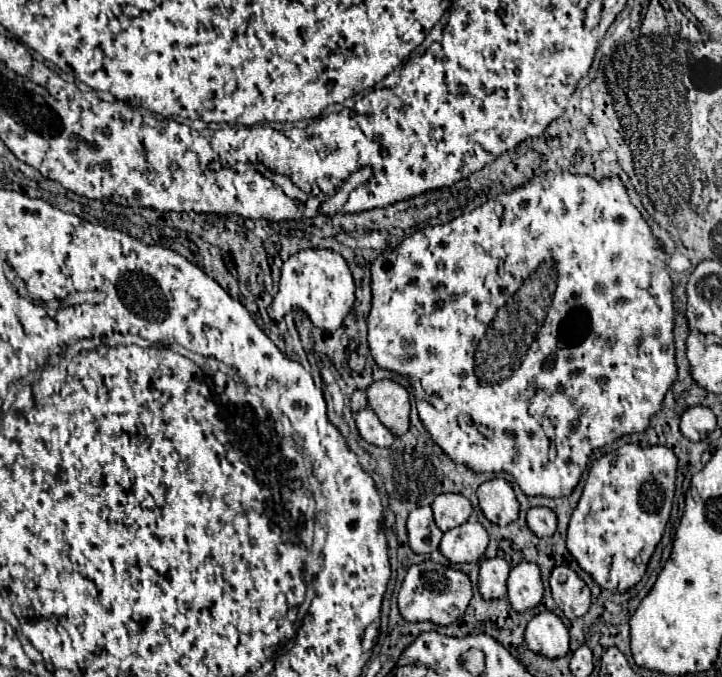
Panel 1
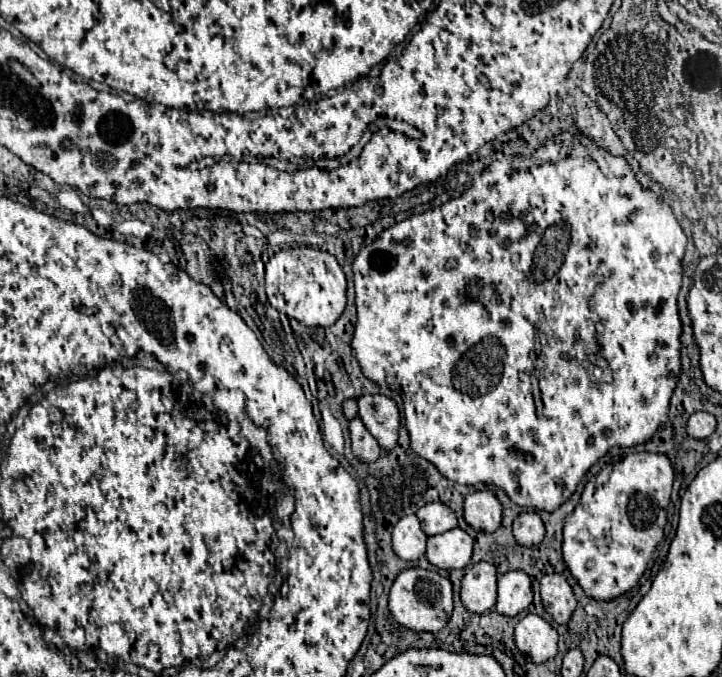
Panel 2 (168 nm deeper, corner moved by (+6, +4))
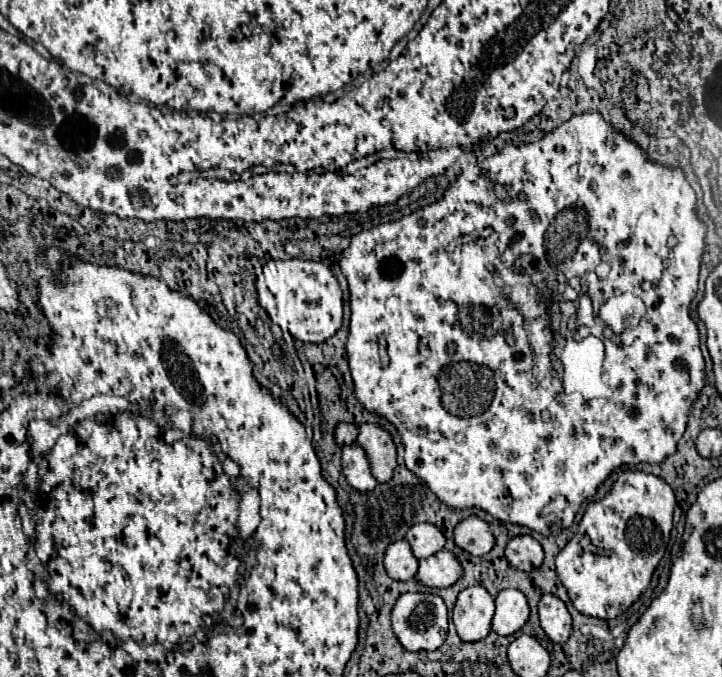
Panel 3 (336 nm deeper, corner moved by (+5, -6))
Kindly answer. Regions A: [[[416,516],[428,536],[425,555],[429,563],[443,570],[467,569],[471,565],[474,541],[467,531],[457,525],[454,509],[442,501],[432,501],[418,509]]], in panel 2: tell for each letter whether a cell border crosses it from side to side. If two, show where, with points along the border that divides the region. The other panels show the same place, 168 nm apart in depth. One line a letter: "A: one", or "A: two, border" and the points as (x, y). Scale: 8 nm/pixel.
A: two, border (457, 526), (442, 532), (428, 536)

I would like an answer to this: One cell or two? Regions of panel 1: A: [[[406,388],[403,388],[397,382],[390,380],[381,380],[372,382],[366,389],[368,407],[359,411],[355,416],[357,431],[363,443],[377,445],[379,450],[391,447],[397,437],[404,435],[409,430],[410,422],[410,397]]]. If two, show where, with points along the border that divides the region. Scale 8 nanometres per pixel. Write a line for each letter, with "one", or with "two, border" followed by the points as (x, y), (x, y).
A: two, border (368, 405), (378, 420), (395, 438)

